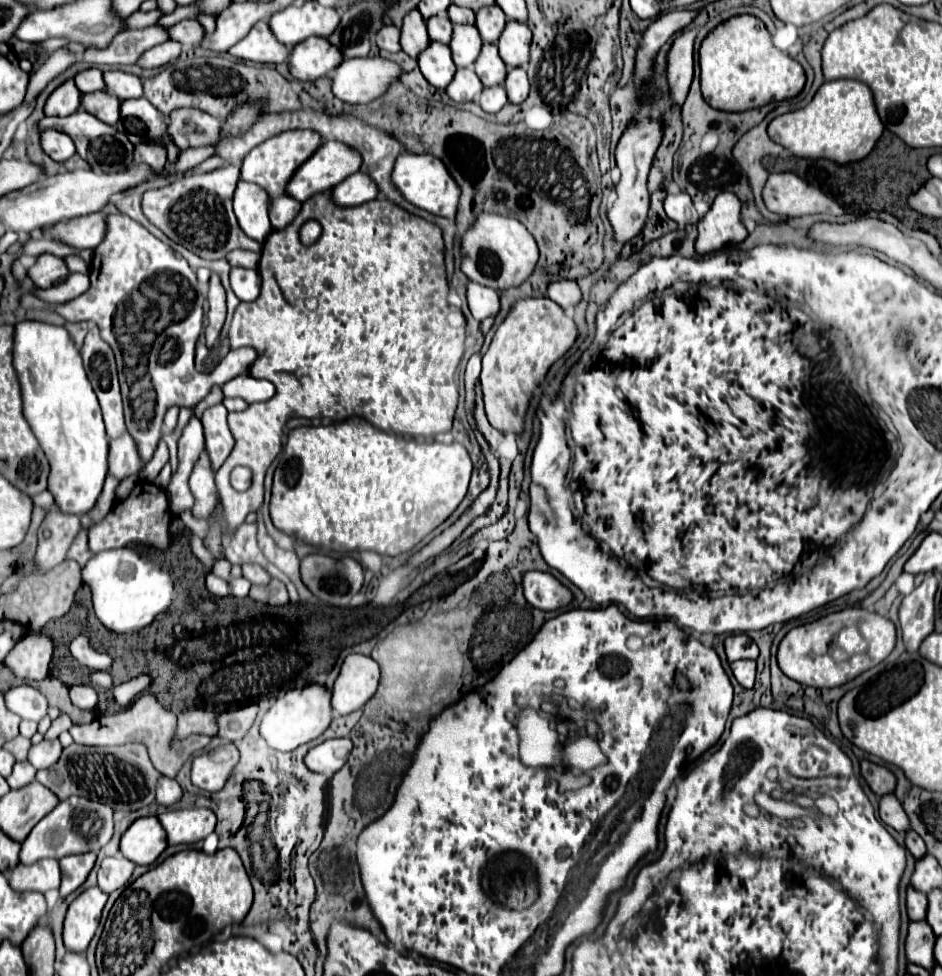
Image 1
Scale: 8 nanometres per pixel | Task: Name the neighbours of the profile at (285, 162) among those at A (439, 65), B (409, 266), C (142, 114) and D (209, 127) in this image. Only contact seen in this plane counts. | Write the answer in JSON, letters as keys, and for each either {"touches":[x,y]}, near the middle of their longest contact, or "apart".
{"A":"apart","B":{"touches":[291,221]},"C":"apart","D":"apart"}

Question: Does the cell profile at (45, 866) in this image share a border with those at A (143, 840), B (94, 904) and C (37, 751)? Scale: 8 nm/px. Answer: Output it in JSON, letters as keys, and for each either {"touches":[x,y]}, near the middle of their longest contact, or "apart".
{"A":"apart","B":"apart","C":"apart"}

